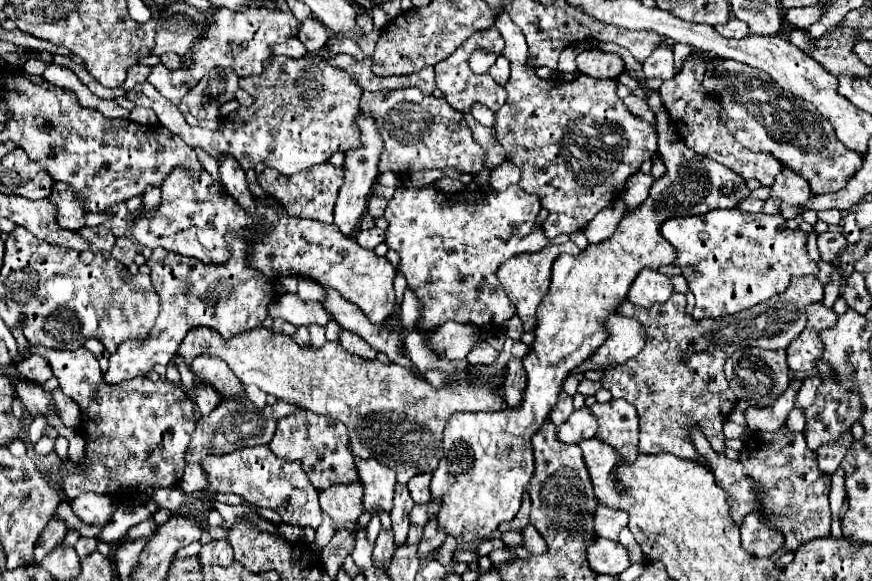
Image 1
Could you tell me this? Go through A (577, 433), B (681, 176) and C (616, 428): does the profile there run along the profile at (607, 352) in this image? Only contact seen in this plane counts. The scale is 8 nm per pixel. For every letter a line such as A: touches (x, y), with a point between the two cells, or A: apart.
A: apart
B: touches (599, 345)
C: apart

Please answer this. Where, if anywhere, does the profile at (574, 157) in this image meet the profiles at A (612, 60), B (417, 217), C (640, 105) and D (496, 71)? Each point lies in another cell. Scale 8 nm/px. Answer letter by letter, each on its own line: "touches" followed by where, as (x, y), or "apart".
A: touches (596, 78)
B: touches (530, 193)
C: touches (634, 114)
D: touches (509, 68)

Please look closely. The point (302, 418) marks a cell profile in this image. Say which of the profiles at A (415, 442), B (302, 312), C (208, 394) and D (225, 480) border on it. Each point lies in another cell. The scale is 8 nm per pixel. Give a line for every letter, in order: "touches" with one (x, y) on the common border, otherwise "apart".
A: touches (333, 419)
B: apart
C: apart
D: touches (294, 461)

